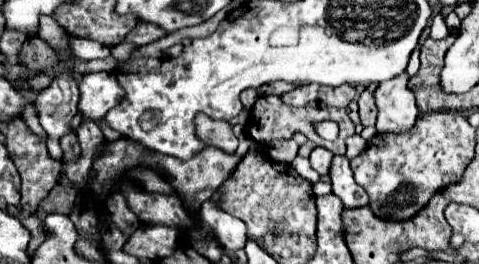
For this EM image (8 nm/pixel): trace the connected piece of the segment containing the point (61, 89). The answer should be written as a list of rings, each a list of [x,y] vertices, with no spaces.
[[[71,75],[55,77],[53,83],[37,95],[37,113],[41,127],[47,133],[49,155],[60,163],[63,151],[59,147],[59,137],[69,133],[69,121],[77,115],[77,101],[79,89]]]

